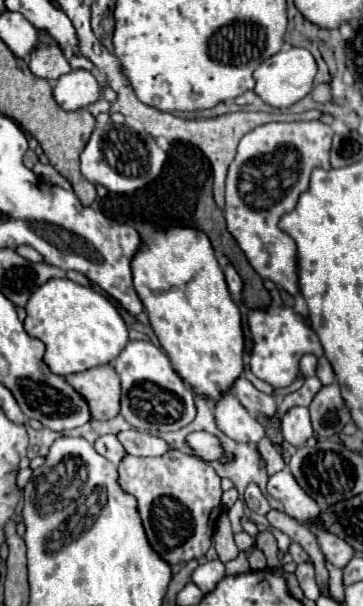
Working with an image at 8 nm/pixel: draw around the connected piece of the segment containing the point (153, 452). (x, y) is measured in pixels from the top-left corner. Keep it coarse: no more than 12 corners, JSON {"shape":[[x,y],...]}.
{"shape":[[123,431],[121,445],[135,457],[159,457],[171,449],[161,437]]}

